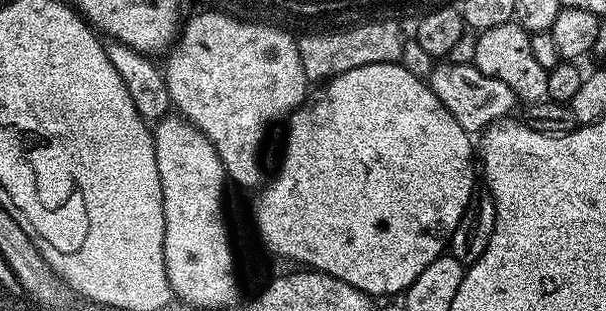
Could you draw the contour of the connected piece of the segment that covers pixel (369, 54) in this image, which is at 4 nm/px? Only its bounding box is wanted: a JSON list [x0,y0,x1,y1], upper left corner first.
[298,19,404,83]

